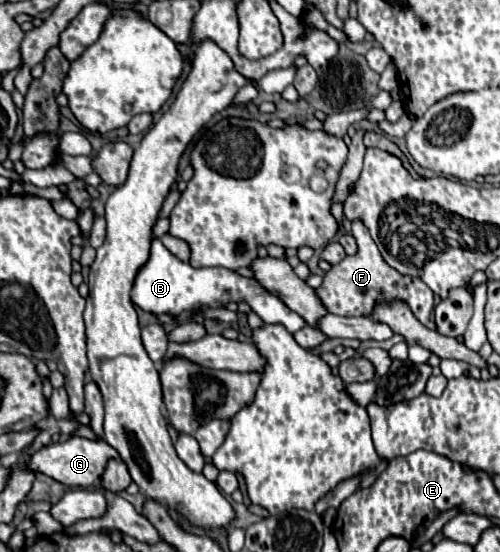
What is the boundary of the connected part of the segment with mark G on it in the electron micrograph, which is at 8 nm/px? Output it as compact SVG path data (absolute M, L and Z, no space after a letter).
M73 436L69 438L67 442L51 442L47 446L43 446L41 450L37 450L29 460L27 460L27 468L31 472L39 472L39 474L45 474L65 486L83 486L83 488L89 488L93 484L97 484L97 480L101 478L105 466L107 466L107 460L109 458L115 458L117 452L107 446L107 442L99 440L99 442L93 442L93 440L87 440L87 438L79 438L79 436Z

